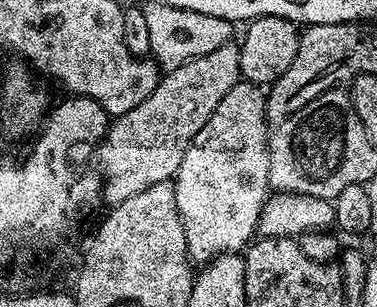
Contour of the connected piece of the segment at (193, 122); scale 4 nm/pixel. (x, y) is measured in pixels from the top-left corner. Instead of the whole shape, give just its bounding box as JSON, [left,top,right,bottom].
[96,43,241,207]

